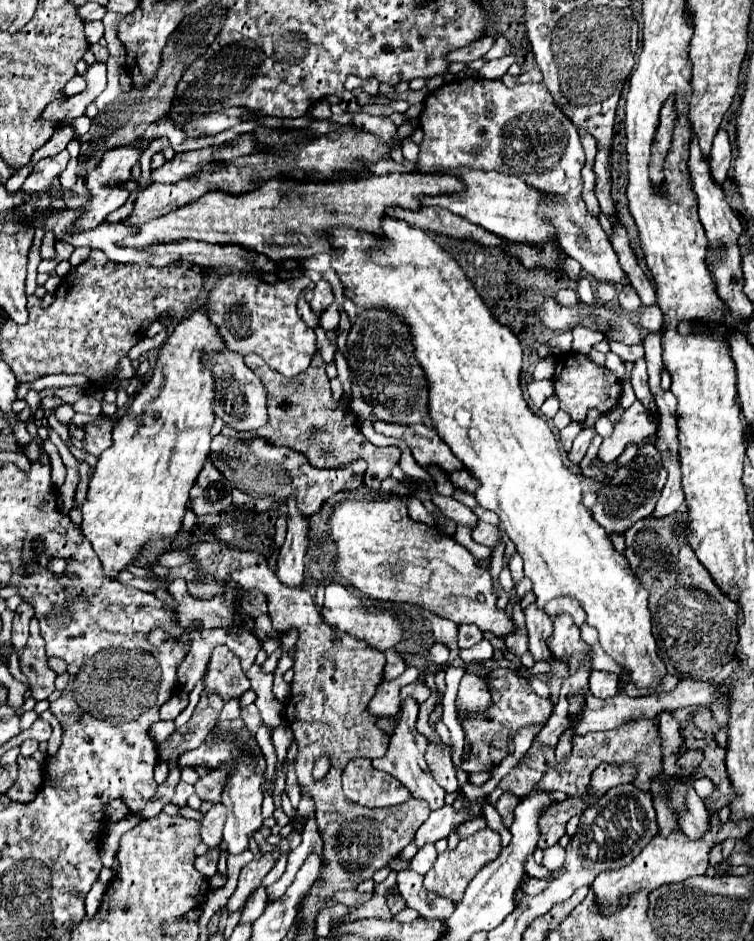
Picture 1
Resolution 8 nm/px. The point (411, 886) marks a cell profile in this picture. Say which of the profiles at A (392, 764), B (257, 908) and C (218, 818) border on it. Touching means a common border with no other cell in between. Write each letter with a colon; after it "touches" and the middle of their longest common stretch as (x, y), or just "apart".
A: apart
B: apart
C: apart

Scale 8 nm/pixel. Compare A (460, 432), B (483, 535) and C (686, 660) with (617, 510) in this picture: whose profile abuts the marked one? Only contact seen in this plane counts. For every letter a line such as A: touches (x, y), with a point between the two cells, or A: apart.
A: touches (599, 523)
B: apart
C: touches (636, 521)

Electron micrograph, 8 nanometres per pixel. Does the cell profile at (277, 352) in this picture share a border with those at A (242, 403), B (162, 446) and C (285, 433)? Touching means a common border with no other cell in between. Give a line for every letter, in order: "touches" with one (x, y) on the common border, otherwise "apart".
A: touches (235, 352)
B: touches (217, 325)
C: touches (279, 370)

